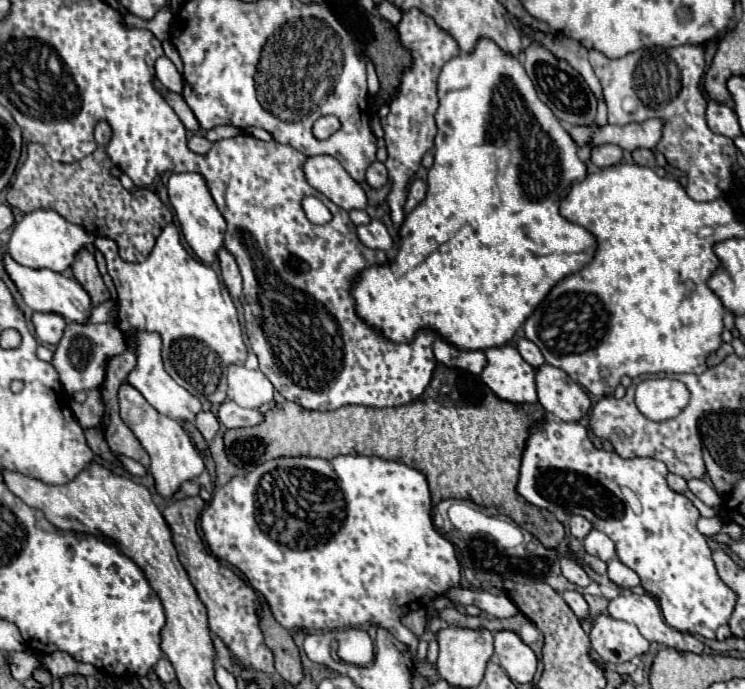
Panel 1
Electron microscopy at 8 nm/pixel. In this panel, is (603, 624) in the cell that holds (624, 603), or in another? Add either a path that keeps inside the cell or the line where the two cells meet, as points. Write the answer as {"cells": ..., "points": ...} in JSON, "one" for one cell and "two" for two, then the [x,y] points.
{"cells":"two","points":[[608,613],[617,620],[624,620],[629,622],[629,624],[637,626],[639,632],[650,643]]}

